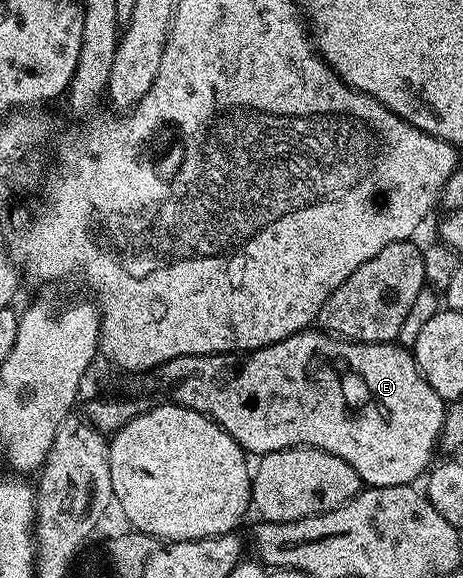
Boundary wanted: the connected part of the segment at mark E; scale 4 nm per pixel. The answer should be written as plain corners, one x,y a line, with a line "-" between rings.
309,327
273,345
251,350
245,357
248,357
245,361
235,361
237,358
230,353
175,357
157,367
154,376
133,376
136,377
132,381
136,388
133,390
144,391
155,385
169,389
175,404
205,413
217,421
248,455
301,447
321,449
338,455
338,459
346,459
368,487
410,485
429,472
432,452
437,452
444,431
446,402
426,383
415,356
405,346
345,340

